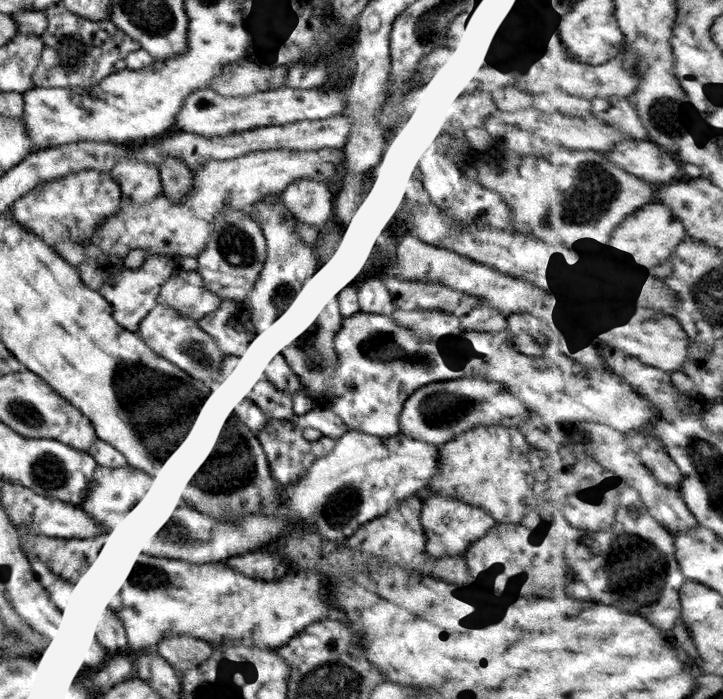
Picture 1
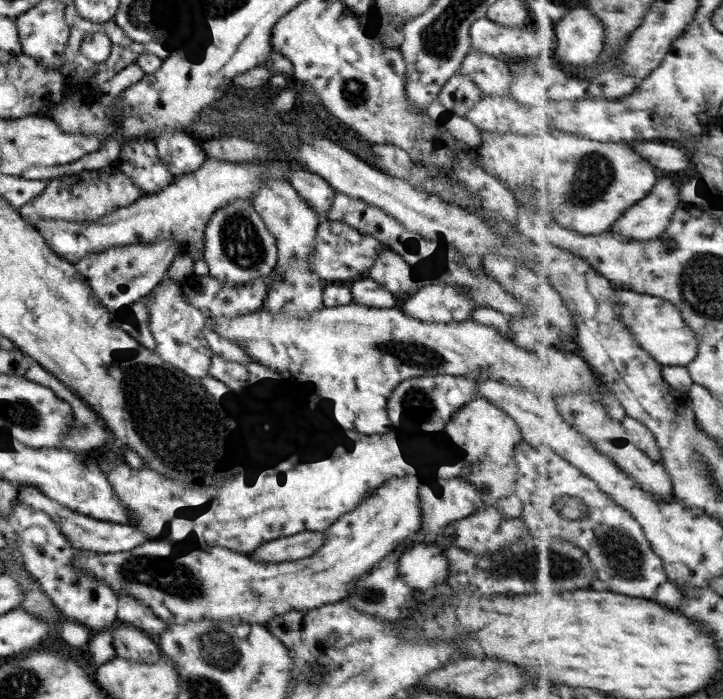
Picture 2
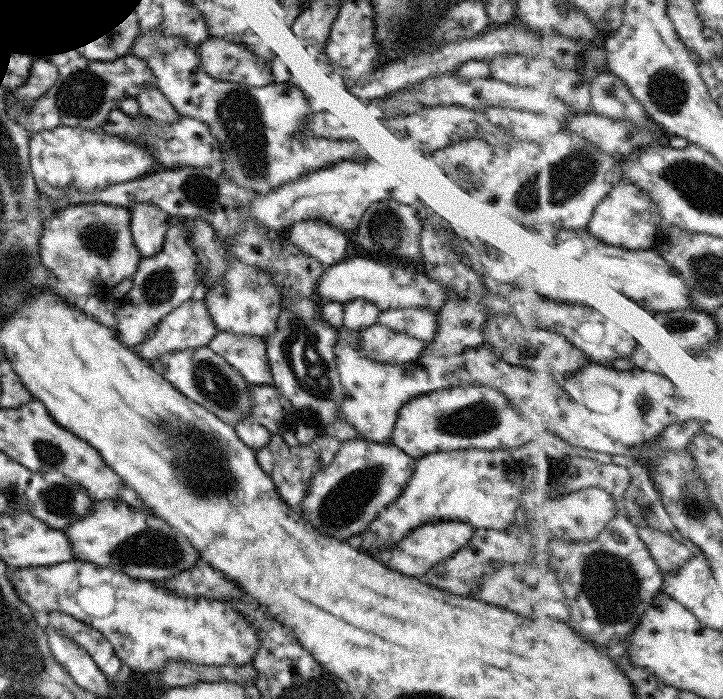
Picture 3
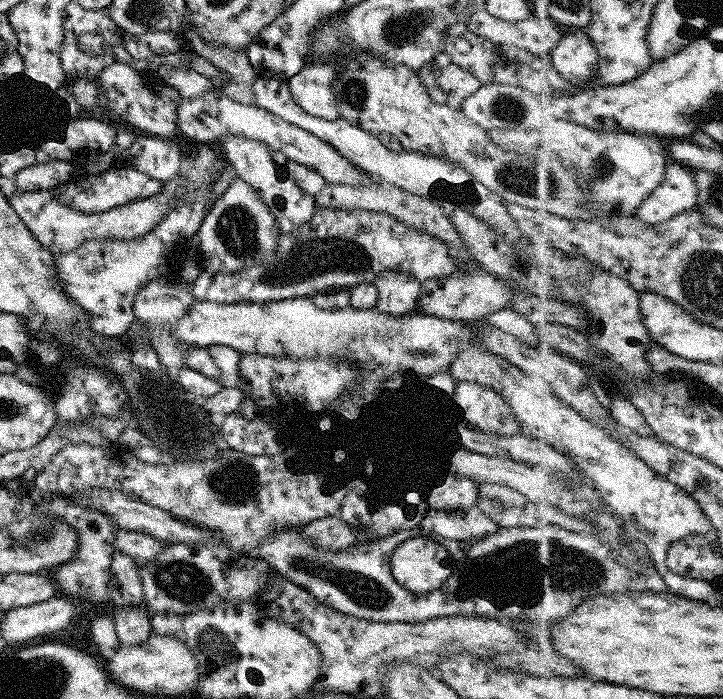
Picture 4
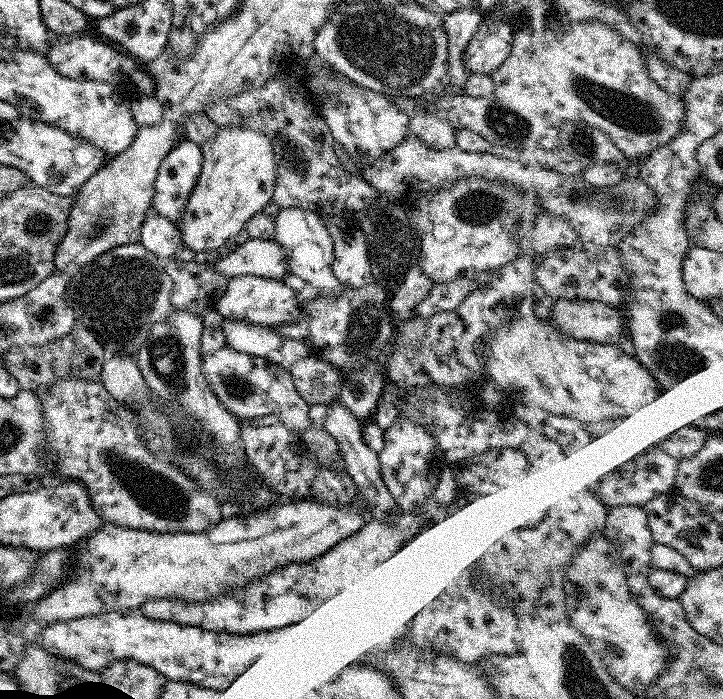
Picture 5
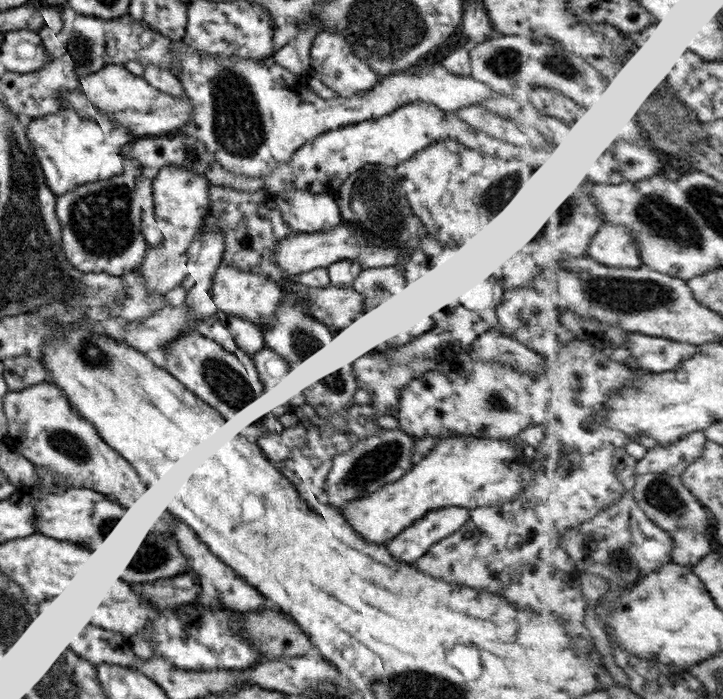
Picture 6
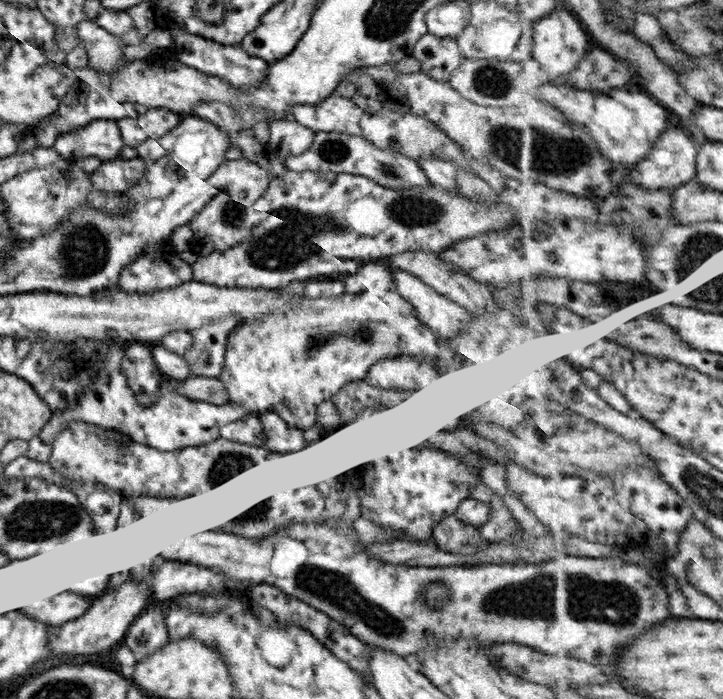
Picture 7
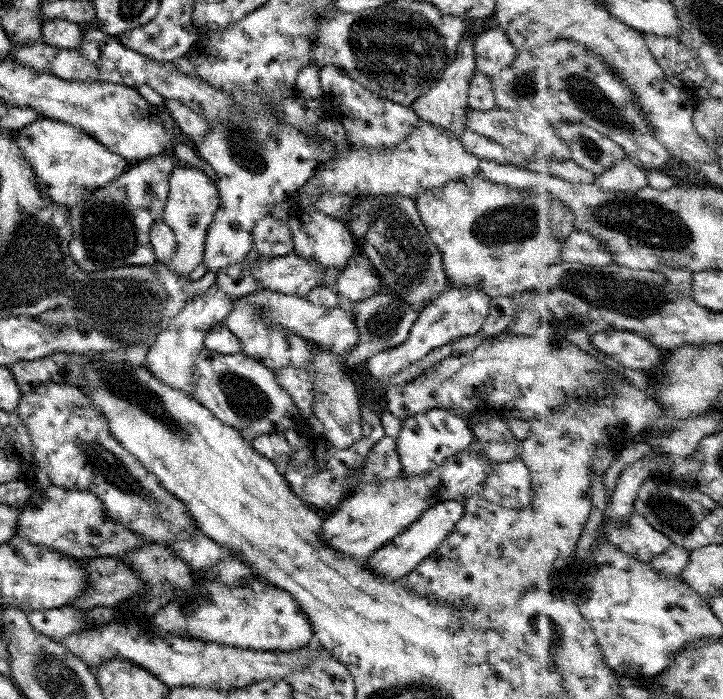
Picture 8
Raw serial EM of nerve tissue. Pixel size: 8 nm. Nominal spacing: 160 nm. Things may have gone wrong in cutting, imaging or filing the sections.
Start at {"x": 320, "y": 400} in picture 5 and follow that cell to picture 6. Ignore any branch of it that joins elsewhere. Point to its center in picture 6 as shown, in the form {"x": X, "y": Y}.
{"x": 274, "y": 372}

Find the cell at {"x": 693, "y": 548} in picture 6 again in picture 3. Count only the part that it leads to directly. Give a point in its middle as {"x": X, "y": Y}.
{"x": 671, "y": 553}

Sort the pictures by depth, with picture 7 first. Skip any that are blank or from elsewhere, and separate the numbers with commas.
7, 4, 2, 1, 3, 6, 8, 5

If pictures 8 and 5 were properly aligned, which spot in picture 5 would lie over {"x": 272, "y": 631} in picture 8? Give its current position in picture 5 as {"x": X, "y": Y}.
{"x": 258, "y": 610}

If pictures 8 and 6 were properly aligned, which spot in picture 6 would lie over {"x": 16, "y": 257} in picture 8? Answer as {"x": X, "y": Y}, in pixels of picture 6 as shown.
{"x": 13, "y": 258}

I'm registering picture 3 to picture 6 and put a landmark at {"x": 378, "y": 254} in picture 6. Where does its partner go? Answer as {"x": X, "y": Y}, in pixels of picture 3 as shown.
{"x": 391, "y": 295}

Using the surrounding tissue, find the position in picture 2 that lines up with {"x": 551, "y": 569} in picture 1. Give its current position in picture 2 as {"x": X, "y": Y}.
{"x": 536, "y": 559}

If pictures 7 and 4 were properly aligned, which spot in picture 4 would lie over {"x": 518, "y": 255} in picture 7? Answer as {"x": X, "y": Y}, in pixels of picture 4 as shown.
{"x": 535, "y": 281}

